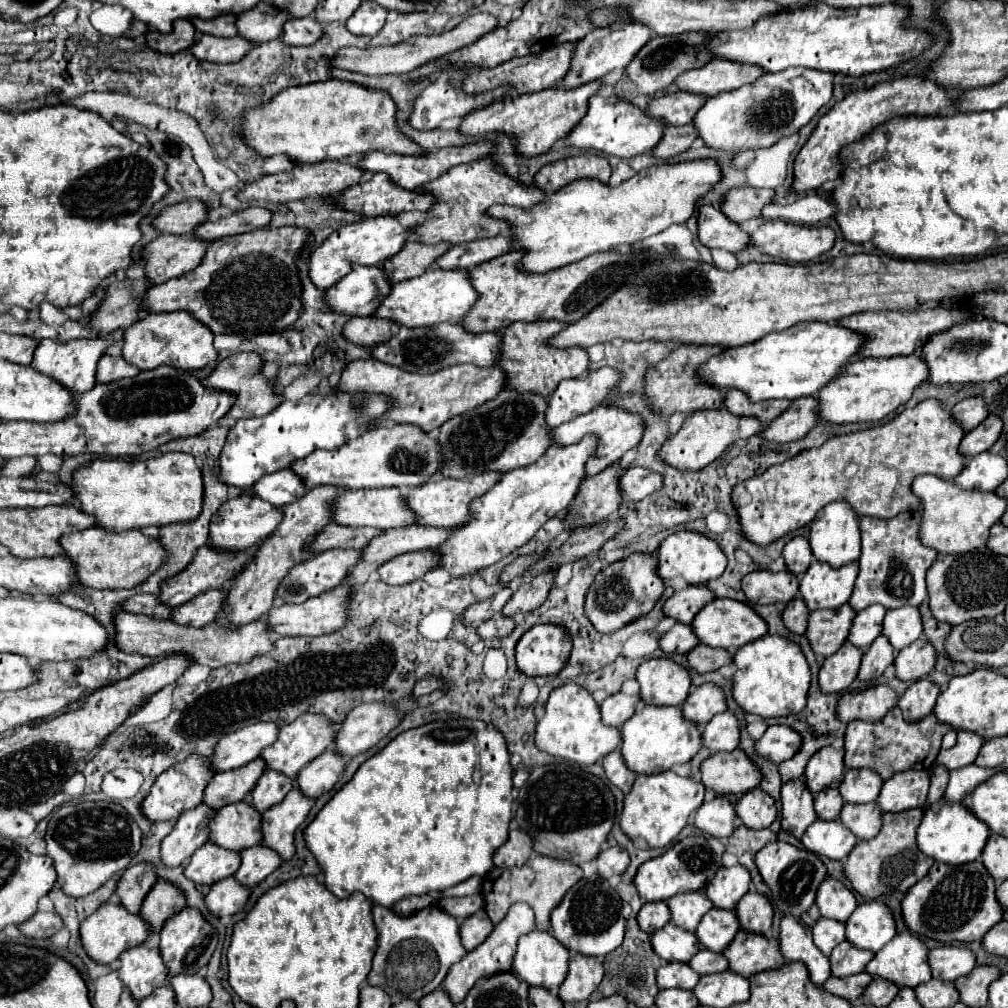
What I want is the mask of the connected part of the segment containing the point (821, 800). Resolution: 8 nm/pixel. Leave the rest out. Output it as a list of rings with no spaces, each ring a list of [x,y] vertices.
[[[826,788],[814,796],[814,810],[820,820],[836,820],[842,806],[844,806],[844,800],[840,792],[834,788]]]

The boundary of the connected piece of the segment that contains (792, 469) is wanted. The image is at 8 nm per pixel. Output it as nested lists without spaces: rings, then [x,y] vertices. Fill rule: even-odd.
[[[924,400],[918,406],[906,408],[904,412],[900,412],[892,422],[886,422],[882,426],[874,426],[868,430],[844,434],[844,436],[834,436],[818,448],[802,450],[794,458],[778,466],[770,466],[760,476],[754,476],[734,486],[732,500],[738,512],[742,534],[746,536],[746,540],[754,544],[770,546],[772,542],[798,530],[800,526],[808,526],[814,520],[816,512],[826,504],[840,502],[840,500],[848,502],[858,516],[874,516],[882,520],[890,520],[900,512],[918,510],[920,500],[910,492],[912,480],[920,474],[934,474],[944,480],[954,478],[964,468],[964,458],[958,454],[958,444],[962,436],[964,436],[964,430],[950,418],[950,412],[944,410],[938,404],[938,400]],[[846,464],[856,466],[856,472],[850,478],[846,478]]]

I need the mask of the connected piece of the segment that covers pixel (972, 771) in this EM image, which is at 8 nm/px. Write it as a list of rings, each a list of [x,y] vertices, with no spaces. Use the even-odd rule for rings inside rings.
[[[970,764],[970,766],[964,766],[964,768],[952,770],[950,772],[948,788],[946,788],[946,792],[944,792],[942,798],[946,802],[960,802],[974,786],[978,786],[984,780],[988,780],[996,772],[998,770],[986,770],[986,768],[980,768],[976,764]]]

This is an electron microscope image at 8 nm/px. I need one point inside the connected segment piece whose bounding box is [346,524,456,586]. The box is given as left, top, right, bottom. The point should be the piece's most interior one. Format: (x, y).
(395, 541)

